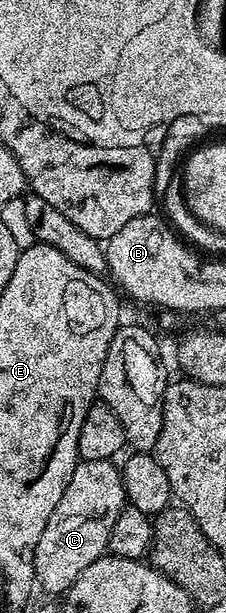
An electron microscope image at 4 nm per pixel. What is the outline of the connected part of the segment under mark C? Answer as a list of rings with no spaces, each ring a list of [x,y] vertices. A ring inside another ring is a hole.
[[[78,460],[67,491],[55,503],[55,511],[51,511],[51,519],[47,519],[47,527],[43,527],[43,536],[35,547],[35,571],[40,588],[64,595],[86,567],[106,556],[111,527],[115,527],[115,519],[119,519],[127,504],[121,472],[113,461]]]

